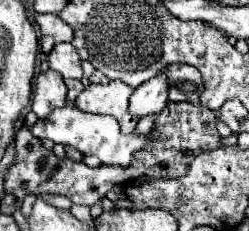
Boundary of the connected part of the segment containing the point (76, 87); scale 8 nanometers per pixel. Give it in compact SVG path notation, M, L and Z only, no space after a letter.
M65 80L65 84L67 84L67 88L69 88L69 92L67 92L67 104L75 104L77 94L81 94L85 86L83 86L79 80Z

